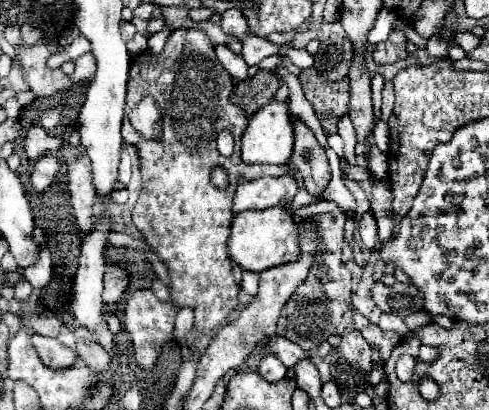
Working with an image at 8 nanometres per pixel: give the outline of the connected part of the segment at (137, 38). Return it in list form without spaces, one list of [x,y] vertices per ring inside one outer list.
[[[135,34],[135,36],[127,42],[127,50],[129,50],[131,54],[141,54],[141,52],[145,52],[145,50],[147,50],[147,38],[141,36],[141,34]]]

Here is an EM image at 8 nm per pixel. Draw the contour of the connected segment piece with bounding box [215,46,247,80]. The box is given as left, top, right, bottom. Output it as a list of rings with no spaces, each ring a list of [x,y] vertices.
[[[217,46],[215,48],[219,62],[225,66],[225,70],[235,78],[235,80],[245,80],[247,78],[247,64],[243,56],[233,54],[227,46]]]

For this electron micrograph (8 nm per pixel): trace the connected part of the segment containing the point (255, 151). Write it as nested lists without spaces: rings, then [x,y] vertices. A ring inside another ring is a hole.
[[[271,100],[251,120],[243,134],[241,156],[247,164],[287,164],[293,152],[293,122],[289,114],[289,102]]]

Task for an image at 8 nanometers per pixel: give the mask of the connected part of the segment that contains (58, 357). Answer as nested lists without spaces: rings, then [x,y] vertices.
[[[33,336],[33,346],[43,360],[45,366],[59,370],[59,368],[71,368],[77,362],[77,354],[61,344],[57,338],[47,338],[47,336]]]

